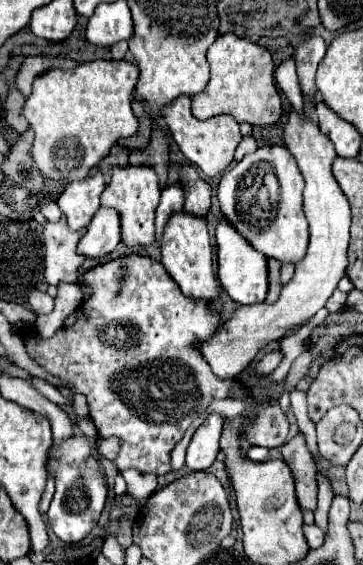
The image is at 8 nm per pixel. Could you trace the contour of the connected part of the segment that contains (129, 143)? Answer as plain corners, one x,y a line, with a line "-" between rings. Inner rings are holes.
134,99
134,101
132,101
132,109
134,109
134,115
138,117
138,121
140,121
140,127
138,127
138,131
136,131
132,137
122,139
120,145
128,147
128,149
144,149
144,147
148,145
148,139
150,139
150,133
152,133
152,119
150,119
148,113
144,111
142,101

